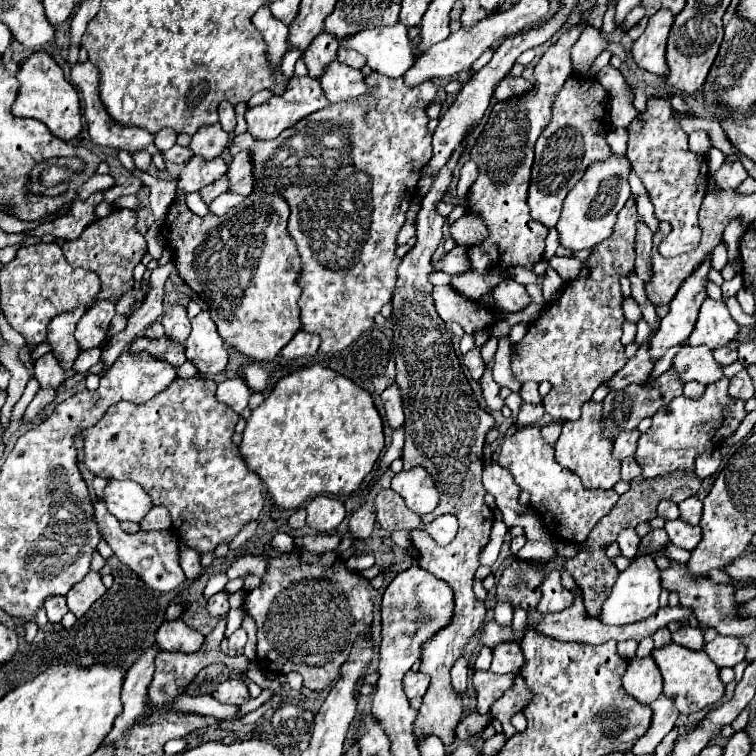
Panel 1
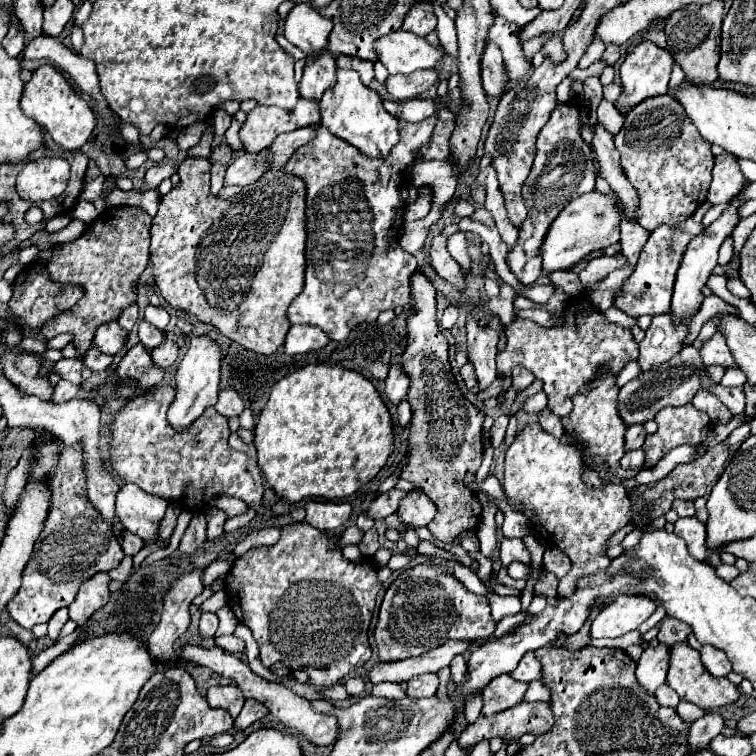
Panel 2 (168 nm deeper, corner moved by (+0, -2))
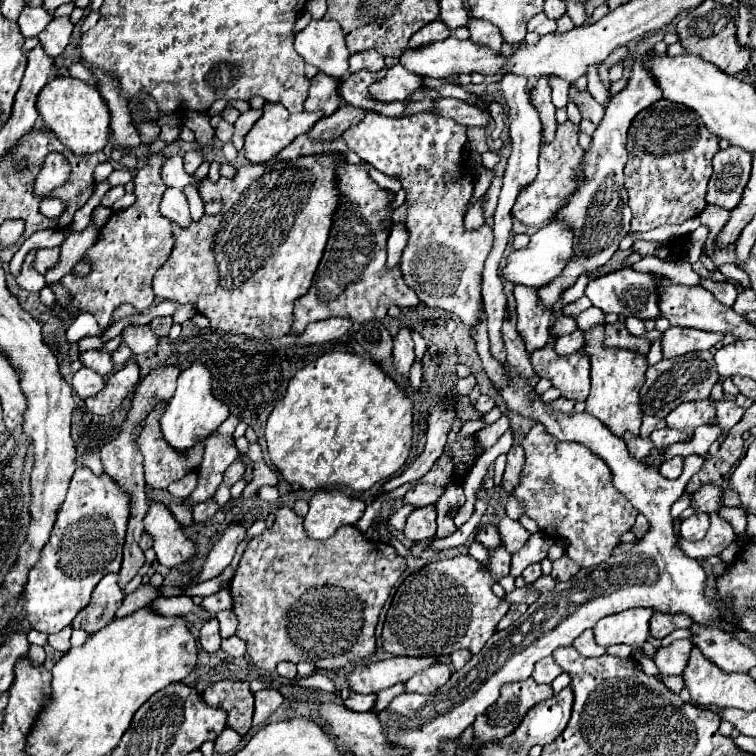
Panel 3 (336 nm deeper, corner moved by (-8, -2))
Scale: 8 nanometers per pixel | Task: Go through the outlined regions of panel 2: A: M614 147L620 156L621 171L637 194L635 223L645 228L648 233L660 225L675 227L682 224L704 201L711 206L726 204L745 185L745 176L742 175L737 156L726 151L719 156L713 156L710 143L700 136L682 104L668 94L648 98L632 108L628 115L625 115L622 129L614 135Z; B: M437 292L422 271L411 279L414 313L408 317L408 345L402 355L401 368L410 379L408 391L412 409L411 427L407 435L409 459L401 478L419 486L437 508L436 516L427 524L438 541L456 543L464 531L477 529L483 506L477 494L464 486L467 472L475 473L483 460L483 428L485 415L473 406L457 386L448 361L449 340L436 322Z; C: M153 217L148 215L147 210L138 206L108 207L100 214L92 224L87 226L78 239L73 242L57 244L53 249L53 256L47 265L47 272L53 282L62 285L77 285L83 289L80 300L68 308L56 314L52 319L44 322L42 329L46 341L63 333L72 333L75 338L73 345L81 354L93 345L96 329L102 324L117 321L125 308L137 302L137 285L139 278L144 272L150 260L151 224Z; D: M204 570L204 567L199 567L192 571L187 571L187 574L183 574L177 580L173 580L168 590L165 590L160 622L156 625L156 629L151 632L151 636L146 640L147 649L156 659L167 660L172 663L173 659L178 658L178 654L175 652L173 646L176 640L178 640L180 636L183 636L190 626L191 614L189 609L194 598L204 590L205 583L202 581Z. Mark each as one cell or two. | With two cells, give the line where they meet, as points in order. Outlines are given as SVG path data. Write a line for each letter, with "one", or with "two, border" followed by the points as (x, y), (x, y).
A: two, border (715, 156), (711, 179), (705, 201)
B: one
C: one
D: one

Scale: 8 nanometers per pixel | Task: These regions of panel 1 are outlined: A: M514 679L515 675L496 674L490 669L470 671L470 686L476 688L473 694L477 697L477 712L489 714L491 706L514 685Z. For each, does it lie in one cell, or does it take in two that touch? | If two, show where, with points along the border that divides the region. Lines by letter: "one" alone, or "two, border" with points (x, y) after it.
A: one

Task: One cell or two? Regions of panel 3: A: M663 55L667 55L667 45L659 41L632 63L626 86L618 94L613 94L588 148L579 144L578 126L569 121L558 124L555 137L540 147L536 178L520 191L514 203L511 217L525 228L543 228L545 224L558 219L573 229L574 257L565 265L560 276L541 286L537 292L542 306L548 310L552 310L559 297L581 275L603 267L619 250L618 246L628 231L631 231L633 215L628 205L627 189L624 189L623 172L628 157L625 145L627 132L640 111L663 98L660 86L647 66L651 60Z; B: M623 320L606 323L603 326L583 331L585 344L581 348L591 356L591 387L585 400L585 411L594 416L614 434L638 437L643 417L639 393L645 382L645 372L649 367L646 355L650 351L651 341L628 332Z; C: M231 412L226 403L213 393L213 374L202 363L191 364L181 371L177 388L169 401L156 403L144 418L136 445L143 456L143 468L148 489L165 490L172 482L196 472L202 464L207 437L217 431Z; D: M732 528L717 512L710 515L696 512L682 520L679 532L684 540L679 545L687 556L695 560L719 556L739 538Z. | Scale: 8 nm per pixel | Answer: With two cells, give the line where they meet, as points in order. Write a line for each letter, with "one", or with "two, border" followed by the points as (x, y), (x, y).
A: two, border (586, 148), (581, 162), (580, 183), (568, 201), (559, 210), (556, 215), (557, 218)
B: two, border (603, 326), (601, 342), (603, 345), (606, 347), (632, 349), (645, 356)
C: two, border (168, 401), (160, 416), (159, 428), (170, 445), (185, 450), (206, 438)
D: two, border (709, 515), (709, 527), (703, 537), (699, 540), (684, 540)

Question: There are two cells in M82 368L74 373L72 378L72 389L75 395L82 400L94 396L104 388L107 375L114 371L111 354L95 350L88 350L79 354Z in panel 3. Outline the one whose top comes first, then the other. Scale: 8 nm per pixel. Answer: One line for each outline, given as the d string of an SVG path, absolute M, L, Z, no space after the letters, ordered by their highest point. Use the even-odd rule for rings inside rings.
M91 349L81 352L79 355L79 361L82 363L83 368L90 368L93 372L97 372L105 377L114 371L111 354L101 352L98 349Z
M83 367L76 371L73 376L72 389L75 390L75 395L78 395L82 400L98 394L104 388L107 379L99 373L93 372L92 369Z

